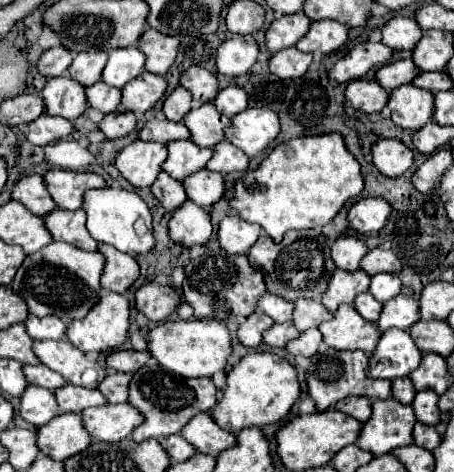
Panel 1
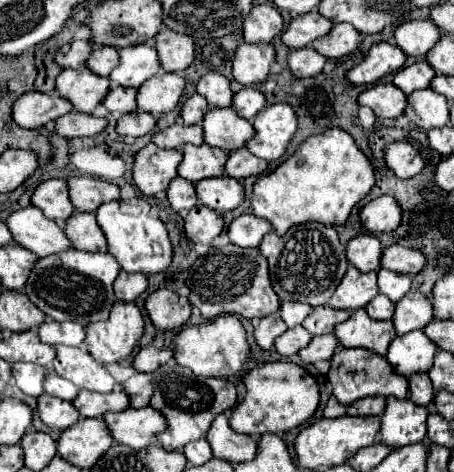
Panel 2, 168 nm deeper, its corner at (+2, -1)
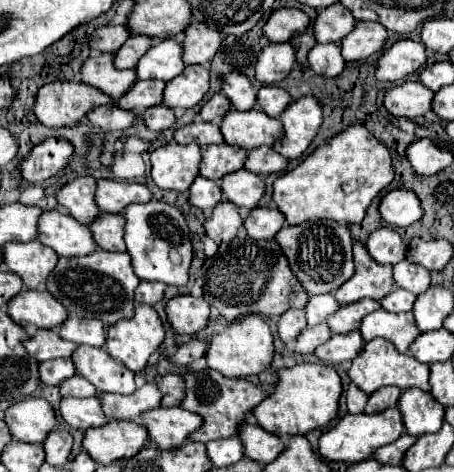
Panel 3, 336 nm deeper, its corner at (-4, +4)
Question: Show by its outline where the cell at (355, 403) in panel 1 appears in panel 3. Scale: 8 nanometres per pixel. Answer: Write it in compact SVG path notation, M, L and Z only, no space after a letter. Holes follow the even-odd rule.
M383 387L379 391L375 391L369 397L369 403L365 407L365 413L381 413L389 407L397 407L401 397L401 389L399 387Z

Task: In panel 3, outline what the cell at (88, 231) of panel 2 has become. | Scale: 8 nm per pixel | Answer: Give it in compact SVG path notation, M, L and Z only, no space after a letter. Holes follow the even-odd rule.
M105 213L89 225L95 243L107 251L125 251L123 243L123 215Z

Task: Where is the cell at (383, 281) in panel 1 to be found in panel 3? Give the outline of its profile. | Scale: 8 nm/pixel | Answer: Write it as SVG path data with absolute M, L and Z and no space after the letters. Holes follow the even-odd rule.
M401 261L395 265L395 283L415 295L421 295L431 287L431 273L411 261Z

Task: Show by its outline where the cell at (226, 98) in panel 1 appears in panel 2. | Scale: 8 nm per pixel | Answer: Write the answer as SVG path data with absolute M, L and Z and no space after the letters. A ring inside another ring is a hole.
M243 88L233 94L231 108L239 116L245 116L245 120L253 120L255 114L265 108L265 96L257 88Z

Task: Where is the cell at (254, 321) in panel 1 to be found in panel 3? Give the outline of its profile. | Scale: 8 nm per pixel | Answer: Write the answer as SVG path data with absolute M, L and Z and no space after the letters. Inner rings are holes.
M291 309L287 313L281 315L279 319L279 337L283 343L293 343L297 339L297 335L307 327L307 319L305 319L305 311L301 309Z

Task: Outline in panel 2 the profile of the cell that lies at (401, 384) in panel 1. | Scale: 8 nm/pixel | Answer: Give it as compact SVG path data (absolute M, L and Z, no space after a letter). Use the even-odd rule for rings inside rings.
M417 374L409 378L409 398L419 406L429 406L433 402L435 390L427 374Z

